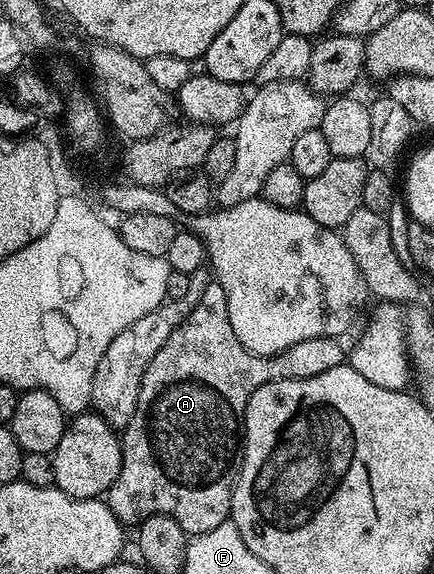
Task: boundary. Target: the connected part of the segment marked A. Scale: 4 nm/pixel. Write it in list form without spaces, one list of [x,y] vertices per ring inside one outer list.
[[[211,283],[186,322],[172,331],[168,343],[156,351],[152,363],[148,363],[148,371],[144,371],[136,411],[120,433],[120,475],[116,475],[116,483],[112,483],[108,494],[109,507],[118,520],[123,526],[137,527],[144,518],[163,513],[176,519],[187,535],[220,527],[220,523],[230,516],[248,399],[269,381],[308,379],[312,375],[324,375],[324,371],[332,371],[332,367],[340,367],[348,357],[347,350],[342,350],[342,343],[336,337],[321,337],[296,343],[296,347],[288,347],[274,357],[250,353],[240,339],[236,339],[232,323],[228,323],[228,299],[224,287]]]

